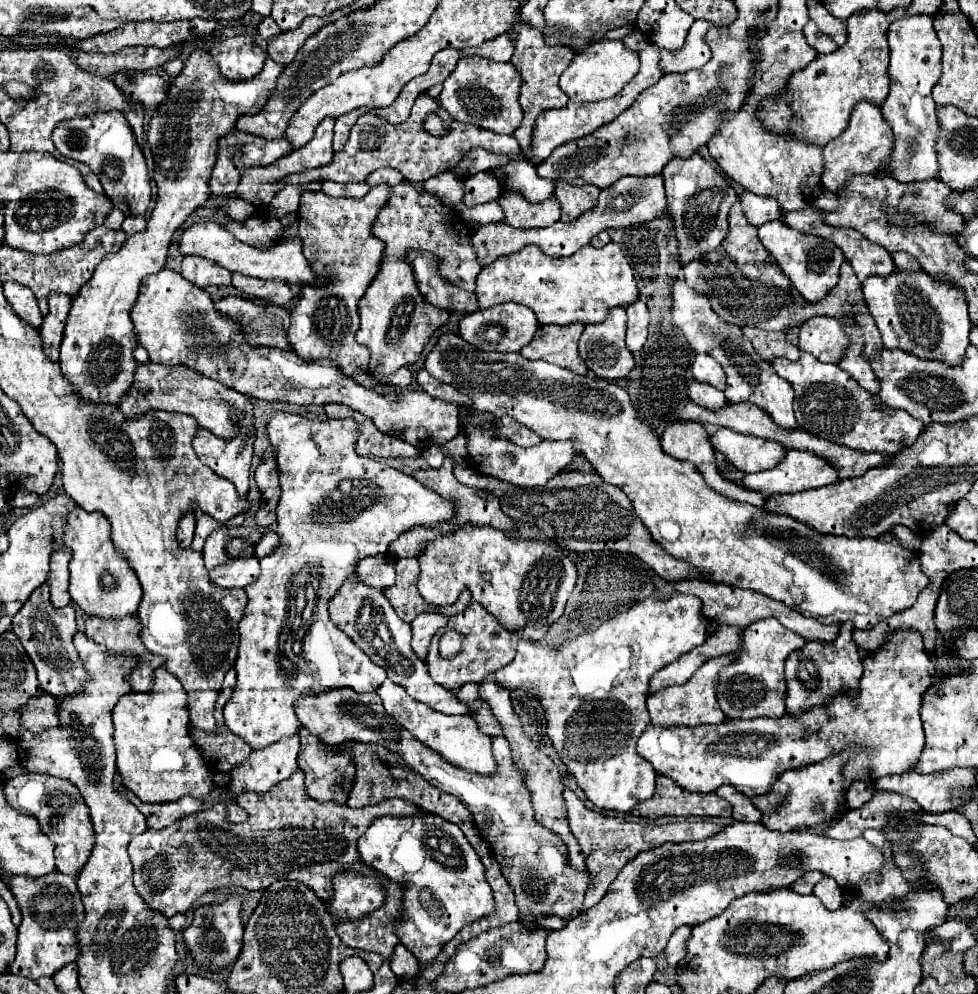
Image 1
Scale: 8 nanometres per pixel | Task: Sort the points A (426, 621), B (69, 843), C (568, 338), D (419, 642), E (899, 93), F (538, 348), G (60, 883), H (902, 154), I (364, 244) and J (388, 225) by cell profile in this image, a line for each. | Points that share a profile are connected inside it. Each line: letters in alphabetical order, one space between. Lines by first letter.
A D
B
C F
E H
G
I
J

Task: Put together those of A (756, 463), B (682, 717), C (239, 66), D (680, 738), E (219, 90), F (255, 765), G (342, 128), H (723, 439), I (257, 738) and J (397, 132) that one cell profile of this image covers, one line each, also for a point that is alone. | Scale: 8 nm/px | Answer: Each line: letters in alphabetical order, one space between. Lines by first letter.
A H
B
C
D
E
F
G
I
J

